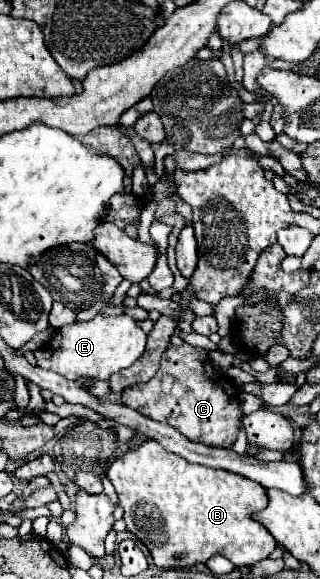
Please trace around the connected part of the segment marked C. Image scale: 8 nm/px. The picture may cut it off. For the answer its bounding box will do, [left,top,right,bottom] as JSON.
[122,343,242,449]

